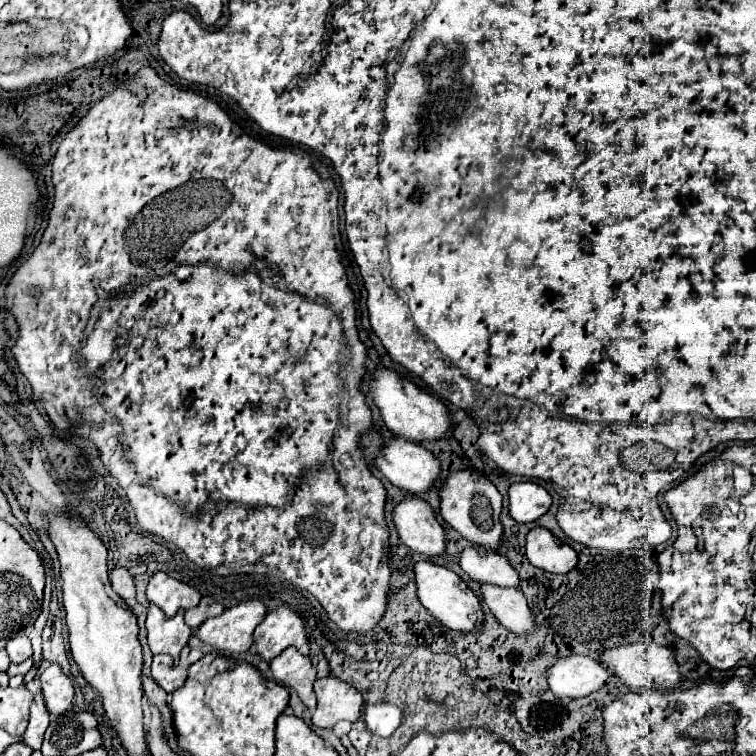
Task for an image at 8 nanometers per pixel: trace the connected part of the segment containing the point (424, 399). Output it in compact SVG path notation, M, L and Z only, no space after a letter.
M379 369L371 381L371 393L373 393L375 405L381 411L385 425L403 439L411 439L413 443L437 441L437 439L443 439L453 429L453 417L447 405L439 401L435 395L423 393L421 389L417 389L417 385L409 383L395 371Z

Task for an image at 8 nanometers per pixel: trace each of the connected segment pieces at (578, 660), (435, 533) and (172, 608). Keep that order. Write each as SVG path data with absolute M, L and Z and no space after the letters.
M571 655L567 659L559 659L547 675L549 689L559 699L579 699L599 691L611 673L607 669L587 657L587 655Z
M409 497L393 511L393 521L401 541L415 553L437 557L445 553L445 531L427 501Z
M155 573L149 579L145 593L149 603L157 605L169 617L173 617L179 609L195 607L195 603L199 603L201 599L201 595L193 587L189 587L187 583L181 583L179 579L169 577L167 573Z

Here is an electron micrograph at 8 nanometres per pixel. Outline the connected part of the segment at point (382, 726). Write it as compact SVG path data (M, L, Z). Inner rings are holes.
M375 703L365 707L365 725L371 733L389 737L401 723L401 709L391 703Z

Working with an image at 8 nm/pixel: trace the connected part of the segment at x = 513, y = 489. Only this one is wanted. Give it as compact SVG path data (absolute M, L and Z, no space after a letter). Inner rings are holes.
M521 481L509 487L509 515L517 523L537 521L549 511L551 501L551 495L533 481Z

